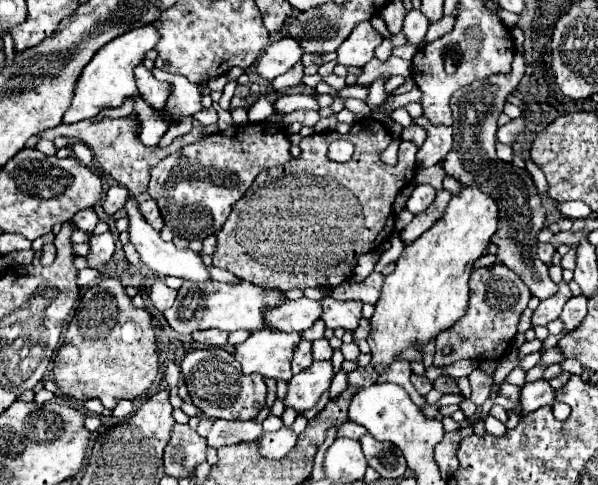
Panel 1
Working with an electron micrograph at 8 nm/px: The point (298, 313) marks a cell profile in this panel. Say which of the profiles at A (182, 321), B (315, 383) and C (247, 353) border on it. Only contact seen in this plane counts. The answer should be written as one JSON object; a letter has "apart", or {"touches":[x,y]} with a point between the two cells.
{"A":{"touches":[271,309]},"B":"apart","C":{"touches":[284,331]}}

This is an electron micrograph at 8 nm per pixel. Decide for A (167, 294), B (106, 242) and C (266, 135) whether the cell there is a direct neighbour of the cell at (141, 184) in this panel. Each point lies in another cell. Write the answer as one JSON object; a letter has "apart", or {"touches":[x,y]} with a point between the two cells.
{"A":"apart","B":"apart","C":{"touches":[169,155]}}

